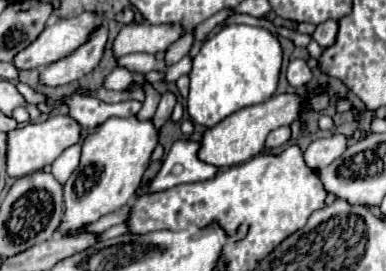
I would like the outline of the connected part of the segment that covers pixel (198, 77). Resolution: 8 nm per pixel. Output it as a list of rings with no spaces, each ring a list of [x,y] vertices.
[[[225,26],[217,36],[205,42],[193,58],[193,68],[189,74],[191,90],[187,98],[191,120],[205,128],[213,128],[233,112],[269,100],[277,90],[281,64],[283,48],[273,32],[263,26]]]

